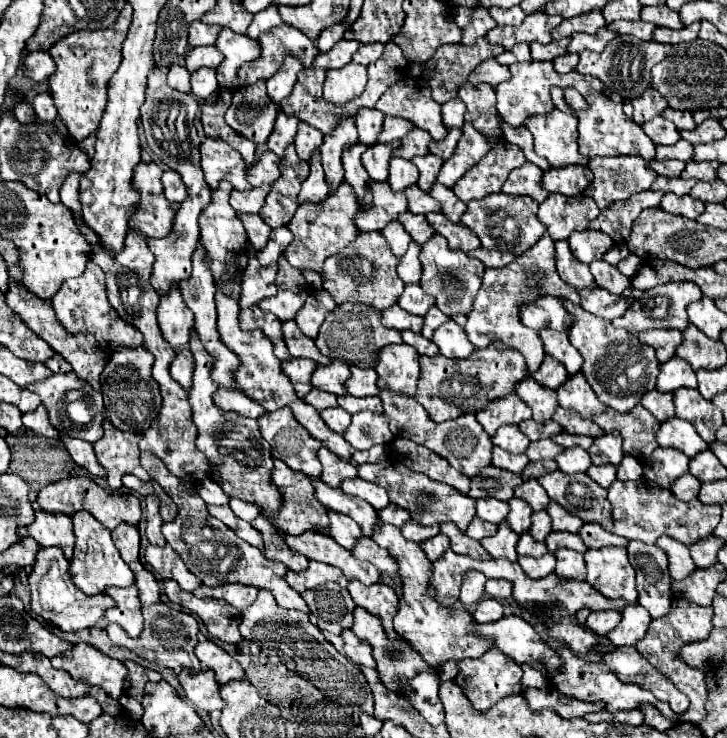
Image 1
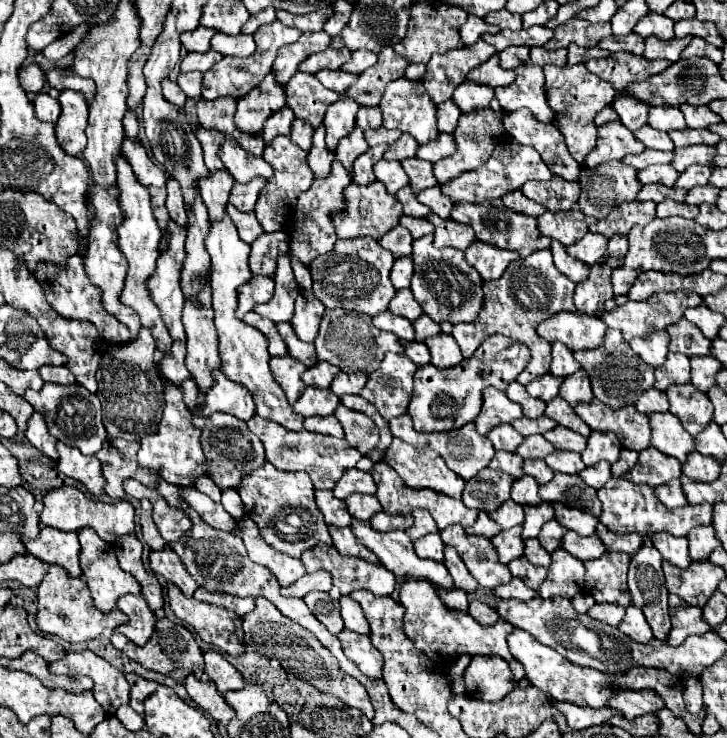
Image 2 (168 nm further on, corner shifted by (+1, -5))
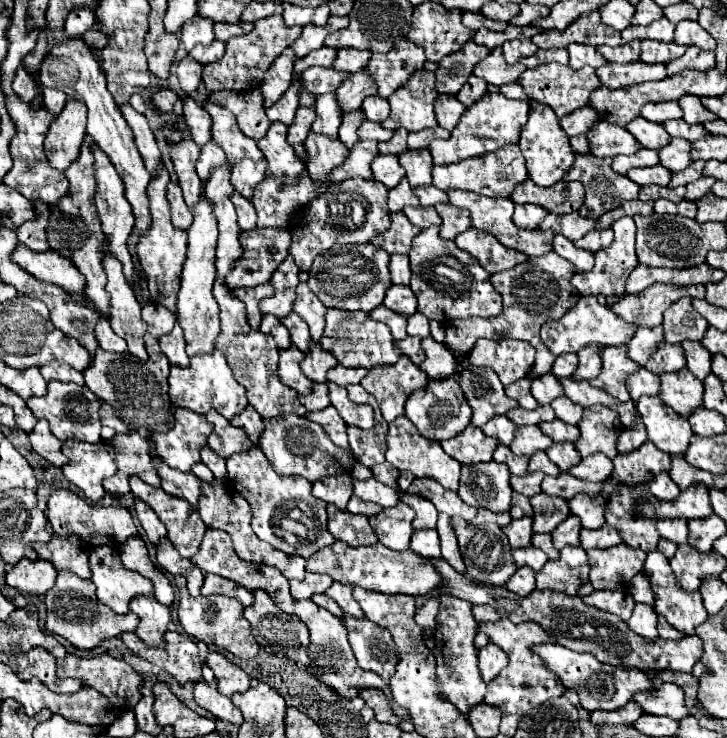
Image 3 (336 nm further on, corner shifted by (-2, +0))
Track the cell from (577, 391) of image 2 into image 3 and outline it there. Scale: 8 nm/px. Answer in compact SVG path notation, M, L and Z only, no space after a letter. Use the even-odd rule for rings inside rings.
M591 344L577 352L579 356L579 368L575 372L575 380L593 380L601 370L601 358L599 358L599 346Z

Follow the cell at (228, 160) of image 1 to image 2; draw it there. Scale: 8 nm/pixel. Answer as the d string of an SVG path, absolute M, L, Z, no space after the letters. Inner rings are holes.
M204 127L196 129L194 133L196 133L196 137L198 137L200 145L202 145L204 163L206 163L206 167L208 167L208 171L224 169L224 163L222 163L220 157L218 157L218 149L220 149L220 145L222 145L222 141L224 141L224 135L222 135L220 131L216 131L216 129L210 131L210 129L204 129Z

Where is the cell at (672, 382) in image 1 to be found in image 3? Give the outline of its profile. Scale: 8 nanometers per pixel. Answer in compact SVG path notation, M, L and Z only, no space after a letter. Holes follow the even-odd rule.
M661 342L659 350L655 352L655 356L649 358L649 362L645 364L645 368L657 376L665 374L665 372L675 372L675 370L683 370L685 368L685 360L683 360L683 348L681 344L667 344Z

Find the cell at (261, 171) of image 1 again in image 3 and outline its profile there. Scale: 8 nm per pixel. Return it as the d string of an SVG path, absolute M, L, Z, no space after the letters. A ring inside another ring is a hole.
M205 102L203 108L211 114L213 118L213 140L223 148L223 152L227 154L229 162L231 164L237 164L239 160L255 160L255 162L261 162L265 160L263 152L259 150L257 142L247 138L239 128L237 128L237 122L235 122L235 116L231 112L227 112L225 108L217 106L217 104L211 104L211 102Z

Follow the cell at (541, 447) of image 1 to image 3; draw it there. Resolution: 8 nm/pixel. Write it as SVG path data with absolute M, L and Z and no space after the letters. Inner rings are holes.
M521 426L515 432L515 440L511 442L511 450L513 454L523 454L523 456L531 456L533 452L539 450L547 450L553 444L553 440L541 432L539 426Z

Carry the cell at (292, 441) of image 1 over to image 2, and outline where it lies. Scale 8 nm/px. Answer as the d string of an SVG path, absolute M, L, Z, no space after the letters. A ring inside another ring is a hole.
M254 415L248 423L248 429L260 437L266 449L266 459L280 471L306 471L316 489L334 489L336 481L344 475L344 471L356 465L356 449L348 445L346 439L336 439L330 435L302 431L288 431L274 421Z

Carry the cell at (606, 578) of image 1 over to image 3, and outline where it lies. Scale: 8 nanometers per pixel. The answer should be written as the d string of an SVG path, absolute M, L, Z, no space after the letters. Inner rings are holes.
M619 544L619 546L611 546L605 550L587 550L589 554L589 580L593 584L595 590L619 590L623 586L629 586L631 578L643 570L643 560L647 554L643 554L641 550L635 548L627 548L627 544Z

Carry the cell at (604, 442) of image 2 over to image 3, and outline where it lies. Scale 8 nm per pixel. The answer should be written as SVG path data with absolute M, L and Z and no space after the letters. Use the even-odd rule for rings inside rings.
M601 406L587 408L583 414L583 420L579 422L579 430L581 430L581 436L575 442L575 448L583 458L595 452L603 452L611 460L617 456L615 446L617 446L619 432L623 432L623 426L615 412Z

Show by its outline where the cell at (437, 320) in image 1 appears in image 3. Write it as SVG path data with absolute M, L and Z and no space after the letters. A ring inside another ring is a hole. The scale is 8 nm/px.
M415 312L411 318L409 318L409 326L407 326L407 332L409 336L419 336L419 338L427 338L431 334L431 328L429 328L429 320L421 314L421 312Z

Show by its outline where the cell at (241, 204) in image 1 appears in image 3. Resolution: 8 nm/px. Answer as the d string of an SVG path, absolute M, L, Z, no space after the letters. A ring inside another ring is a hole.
M243 160L231 168L231 184L243 198L251 200L255 186L265 178L265 170L267 170L265 160L259 164L251 160Z

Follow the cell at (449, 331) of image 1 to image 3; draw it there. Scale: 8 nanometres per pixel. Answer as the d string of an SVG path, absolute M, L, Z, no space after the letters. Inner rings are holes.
M427 336L421 344L423 344L423 350L425 350L427 358L419 366L427 372L427 376L431 380L447 378L455 372L457 358L443 342L435 342L431 336Z

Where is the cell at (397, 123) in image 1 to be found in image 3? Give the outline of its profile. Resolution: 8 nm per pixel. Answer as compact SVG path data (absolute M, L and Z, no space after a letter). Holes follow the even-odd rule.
M365 120L359 126L359 138L361 140L377 140L377 142L381 142L381 140L391 140L391 136L393 136L393 130L387 130L381 124L375 124L375 122L369 122L369 120Z

